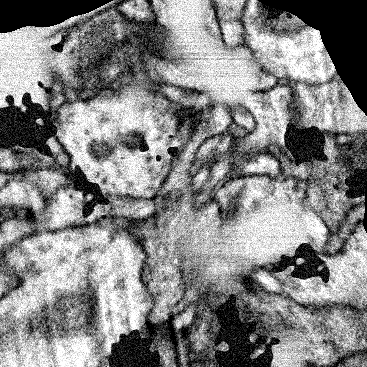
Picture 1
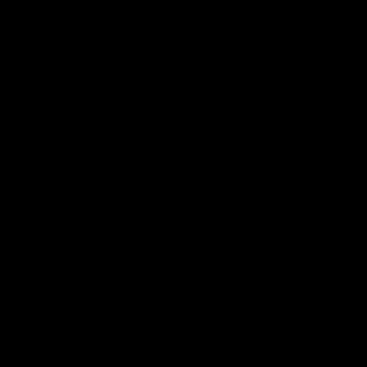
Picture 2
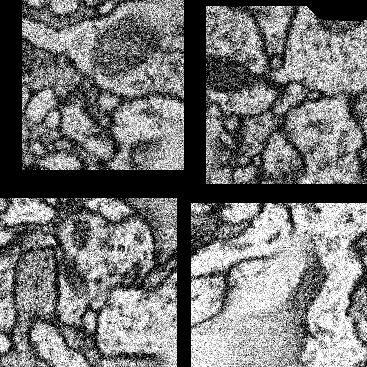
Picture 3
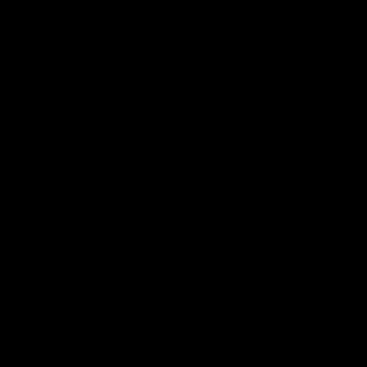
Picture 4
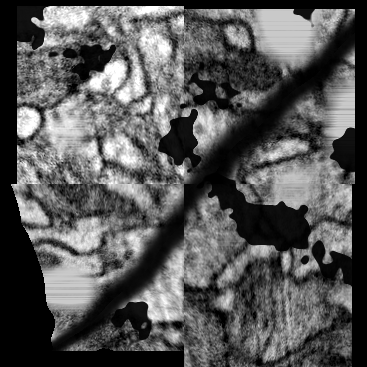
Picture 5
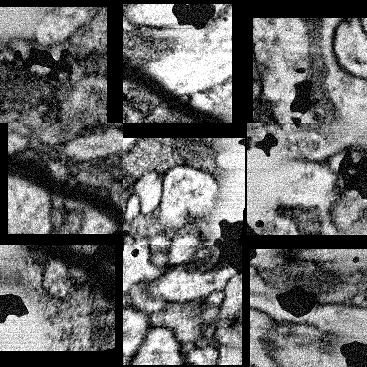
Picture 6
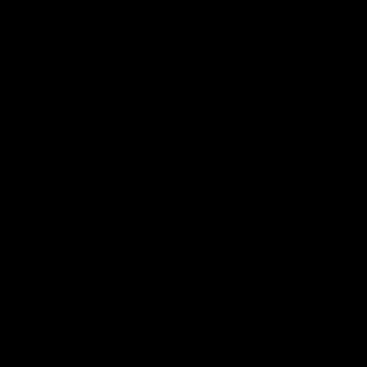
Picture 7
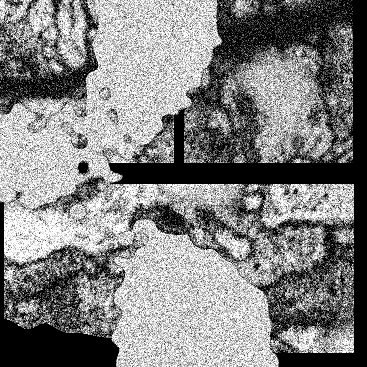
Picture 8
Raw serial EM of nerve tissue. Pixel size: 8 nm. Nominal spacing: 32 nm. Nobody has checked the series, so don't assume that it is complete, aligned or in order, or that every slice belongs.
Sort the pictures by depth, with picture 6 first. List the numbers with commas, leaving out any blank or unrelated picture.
6, 3, 8, 1, 5

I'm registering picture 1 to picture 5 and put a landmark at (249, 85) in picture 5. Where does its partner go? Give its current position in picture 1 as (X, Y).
(154, 55)

